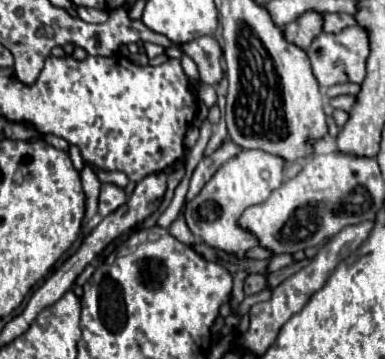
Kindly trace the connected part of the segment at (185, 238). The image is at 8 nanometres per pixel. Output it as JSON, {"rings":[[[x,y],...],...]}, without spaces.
{"rings":[[[182,206],[182,212],[180,212],[180,216],[170,224],[170,234],[174,236],[174,238],[178,238],[180,242],[184,242],[184,244],[194,244],[194,236],[192,236],[192,232],[190,232],[190,228],[186,226],[186,220],[184,220],[184,206]]]}

